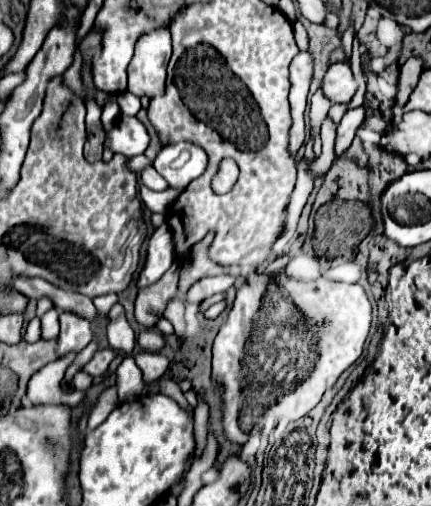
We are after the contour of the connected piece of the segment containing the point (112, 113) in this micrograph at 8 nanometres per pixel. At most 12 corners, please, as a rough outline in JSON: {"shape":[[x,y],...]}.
{"shape":[[114,97],[102,111],[102,127],[110,131],[112,121],[118,117],[118,105]]}

